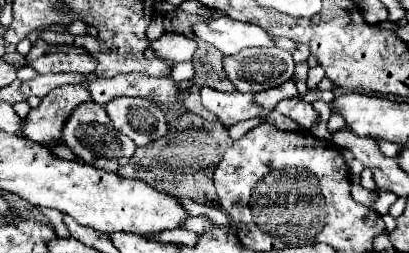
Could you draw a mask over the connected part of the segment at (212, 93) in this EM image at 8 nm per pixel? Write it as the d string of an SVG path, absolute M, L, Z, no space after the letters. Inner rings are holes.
M209 87L201 89L203 105L219 117L225 127L231 127L243 119L247 119L247 111L255 109L251 93L221 93Z

